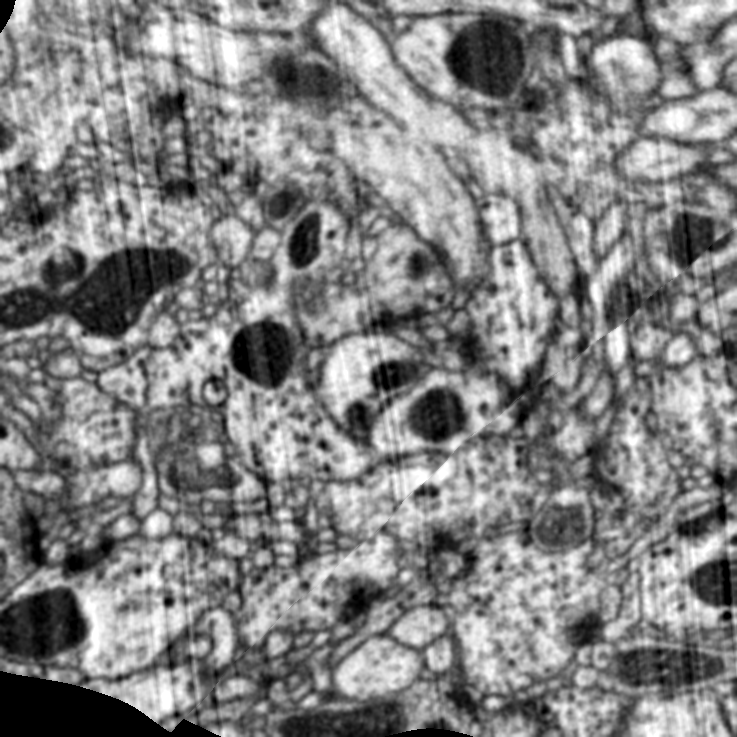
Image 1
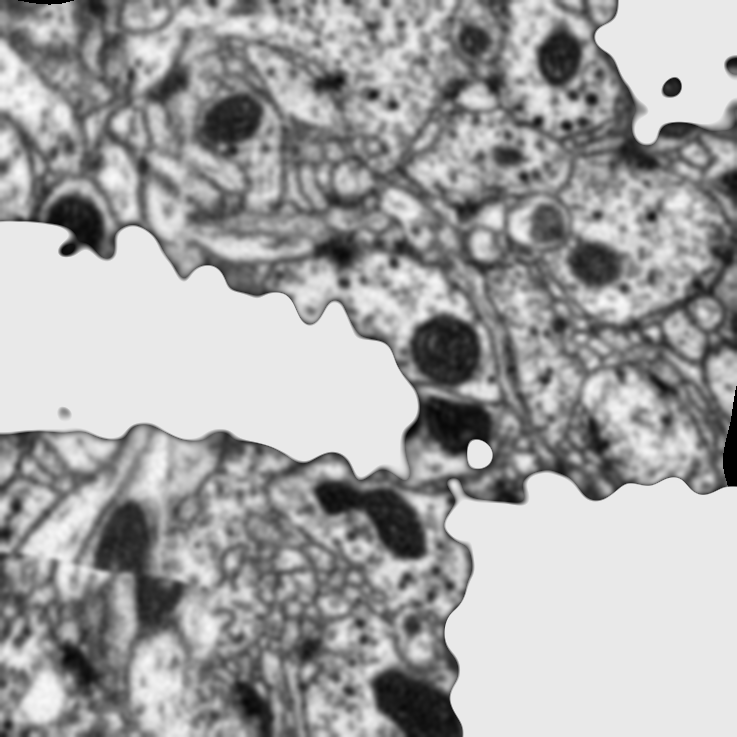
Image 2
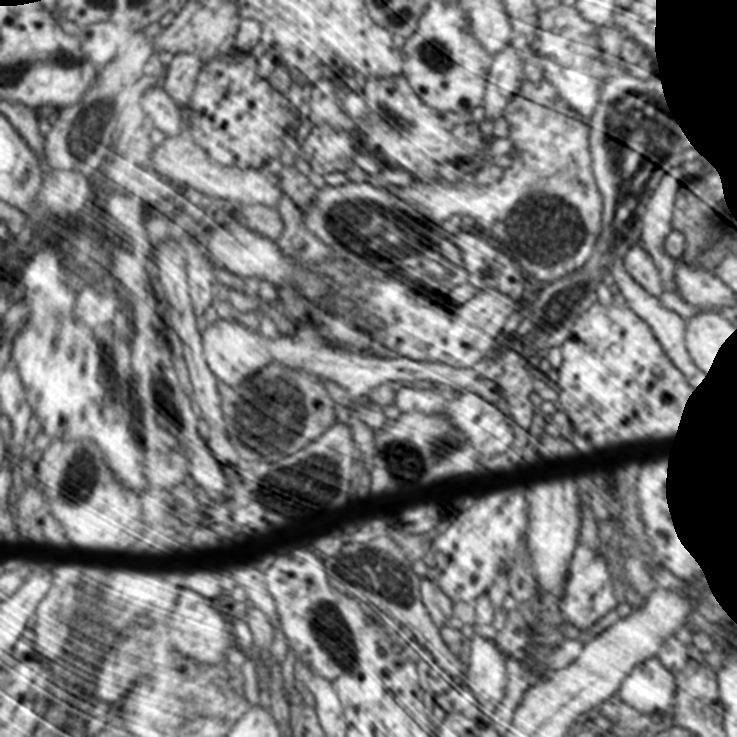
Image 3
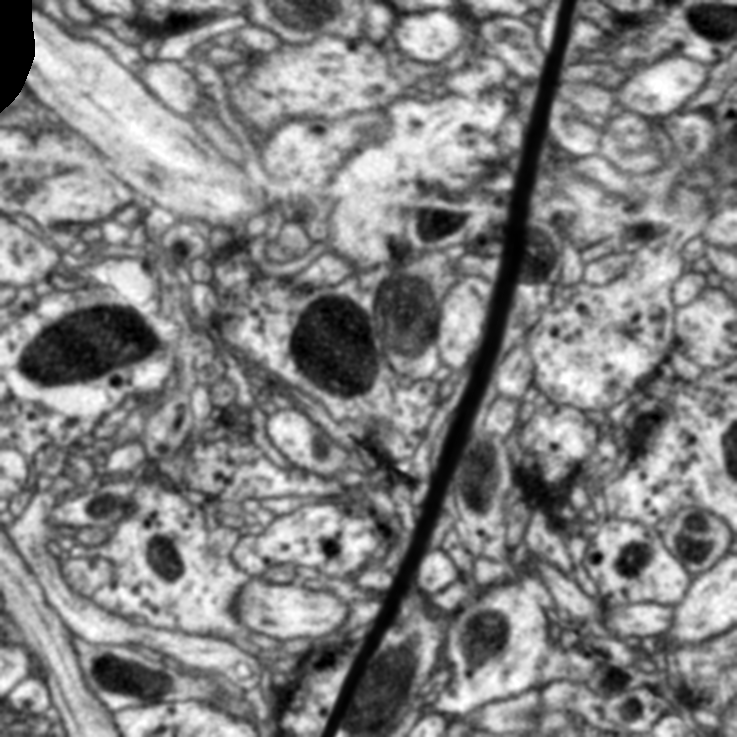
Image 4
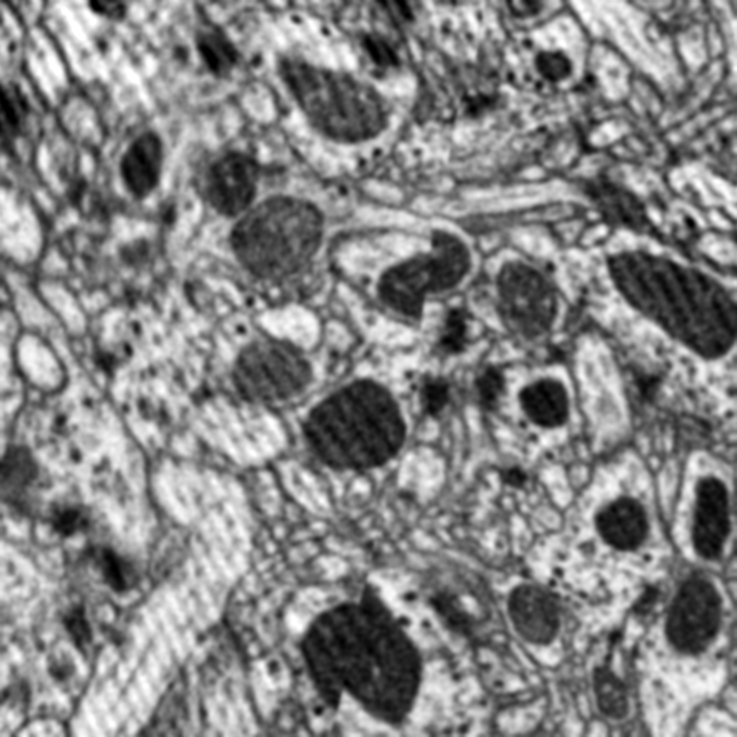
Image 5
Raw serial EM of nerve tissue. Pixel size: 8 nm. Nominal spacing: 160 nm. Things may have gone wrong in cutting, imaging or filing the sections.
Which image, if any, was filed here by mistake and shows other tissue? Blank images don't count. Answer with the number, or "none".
none

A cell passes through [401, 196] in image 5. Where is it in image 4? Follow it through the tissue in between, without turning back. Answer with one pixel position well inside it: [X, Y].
[513, 378]

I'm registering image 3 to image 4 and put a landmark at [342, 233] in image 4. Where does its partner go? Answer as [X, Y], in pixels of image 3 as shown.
[197, 498]

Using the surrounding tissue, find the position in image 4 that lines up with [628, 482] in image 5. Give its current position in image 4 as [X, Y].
[253, 624]

